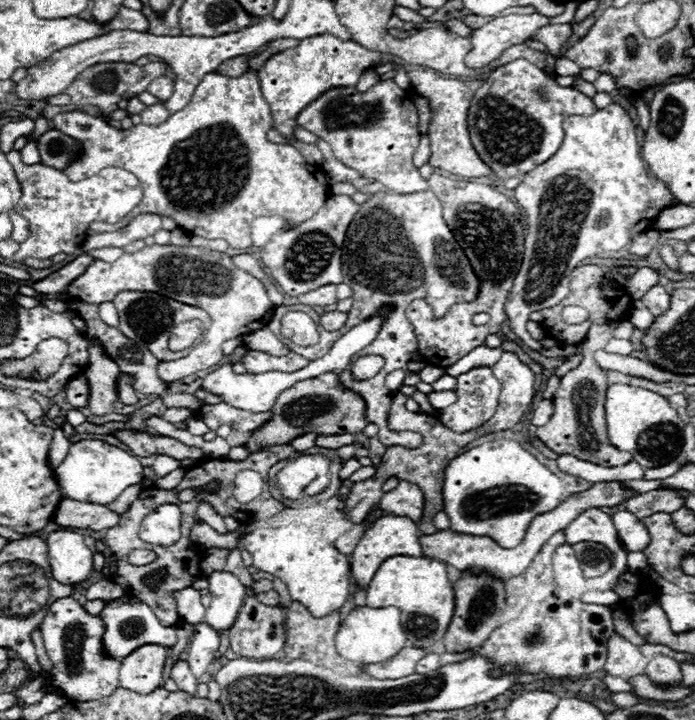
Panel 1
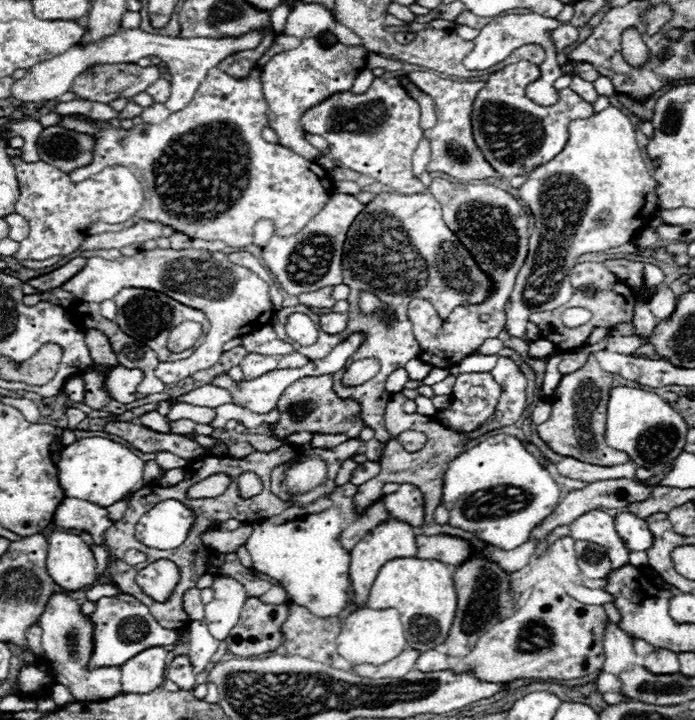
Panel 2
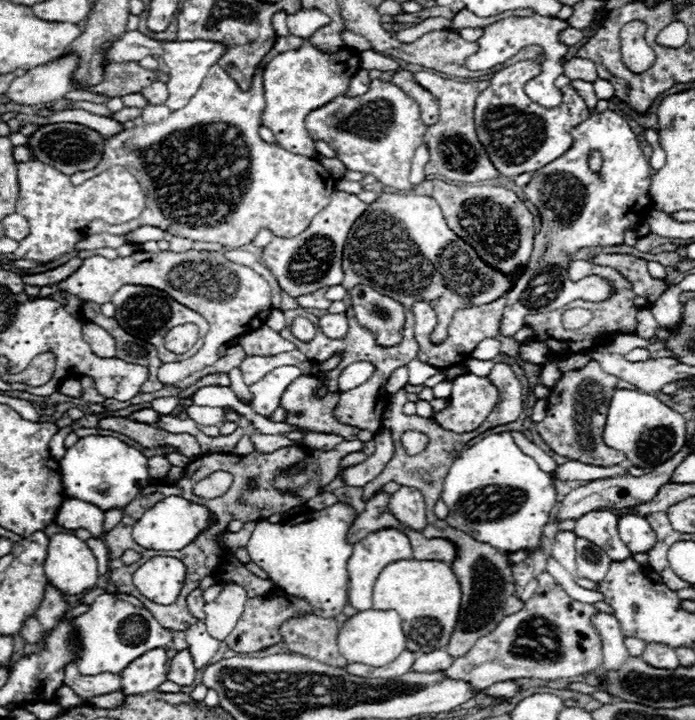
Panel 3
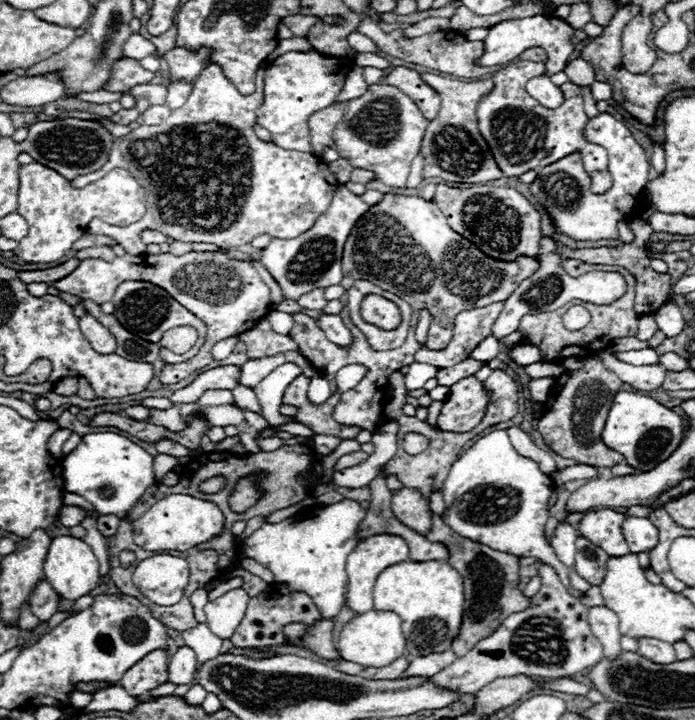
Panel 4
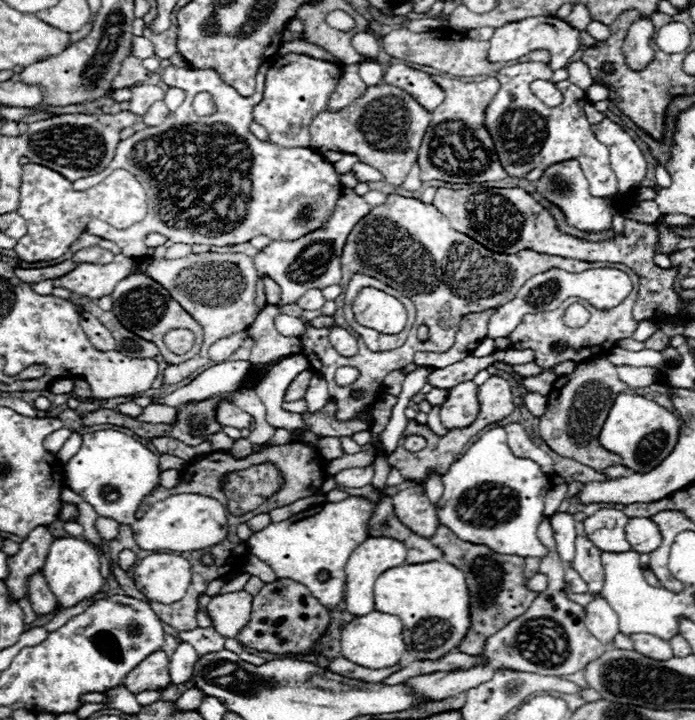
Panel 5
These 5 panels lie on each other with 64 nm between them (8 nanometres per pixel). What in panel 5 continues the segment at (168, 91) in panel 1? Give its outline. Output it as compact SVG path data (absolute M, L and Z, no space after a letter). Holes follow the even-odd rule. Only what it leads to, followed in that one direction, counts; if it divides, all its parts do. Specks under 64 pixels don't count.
M132 86L132 98L130 98L130 112L134 112L136 116L144 116L146 110L158 102L164 100L164 90L160 86Z

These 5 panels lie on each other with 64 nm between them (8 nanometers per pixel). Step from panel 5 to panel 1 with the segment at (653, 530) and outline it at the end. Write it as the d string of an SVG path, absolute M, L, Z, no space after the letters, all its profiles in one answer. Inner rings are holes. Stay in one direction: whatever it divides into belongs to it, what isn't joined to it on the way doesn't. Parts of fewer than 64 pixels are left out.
M618 510L612 514L612 522L616 526L616 532L618 532L618 538L624 546L624 550L638 552L638 550L644 550L644 546L648 546L650 534L632 512Z

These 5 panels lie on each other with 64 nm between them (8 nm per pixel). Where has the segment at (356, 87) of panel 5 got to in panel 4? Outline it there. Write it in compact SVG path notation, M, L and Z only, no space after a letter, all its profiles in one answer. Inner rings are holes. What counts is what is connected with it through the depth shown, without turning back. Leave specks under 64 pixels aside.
M352 66L346 82L344 82L344 90L340 92L340 98L336 98L338 102L346 102L346 100L354 100L358 96L362 96L364 92L368 90L368 84L364 80L364 74L362 74L362 68L360 66Z

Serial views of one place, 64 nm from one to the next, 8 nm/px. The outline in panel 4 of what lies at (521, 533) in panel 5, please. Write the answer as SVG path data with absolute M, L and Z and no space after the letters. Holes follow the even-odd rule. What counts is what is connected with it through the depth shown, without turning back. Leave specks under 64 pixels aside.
M496 430L480 438L452 464L442 488L446 502L442 518L452 530L470 540L514 556L540 558L560 574L564 570L568 572L568 568L558 562L550 544L544 540L544 524L548 520L548 500L552 492L552 478L544 474L534 460L520 456L514 450L506 430Z

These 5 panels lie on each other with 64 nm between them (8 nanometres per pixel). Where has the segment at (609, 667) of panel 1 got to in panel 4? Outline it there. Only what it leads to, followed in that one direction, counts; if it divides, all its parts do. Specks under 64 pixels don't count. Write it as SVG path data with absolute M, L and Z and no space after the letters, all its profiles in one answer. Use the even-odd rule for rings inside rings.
M606 606L590 608L588 624L590 624L592 634L596 634L596 638L600 638L600 642L604 646L604 658L614 660L624 652L620 648L620 636L622 634L618 630L618 618L612 610L608 610Z

